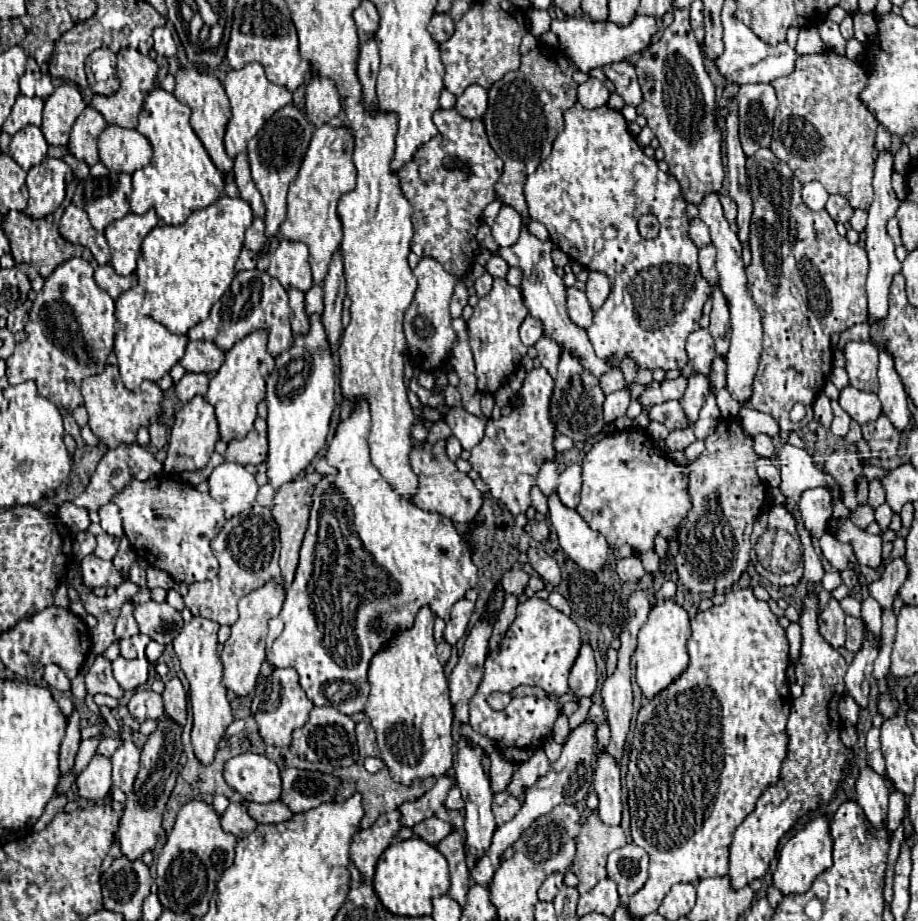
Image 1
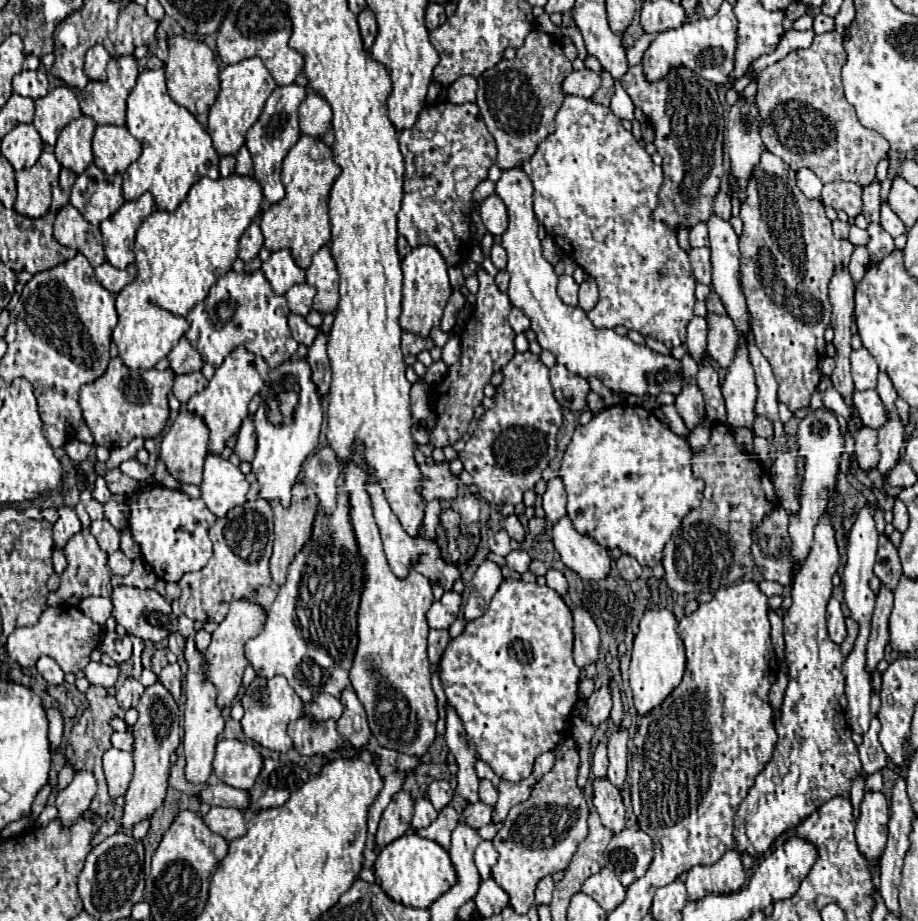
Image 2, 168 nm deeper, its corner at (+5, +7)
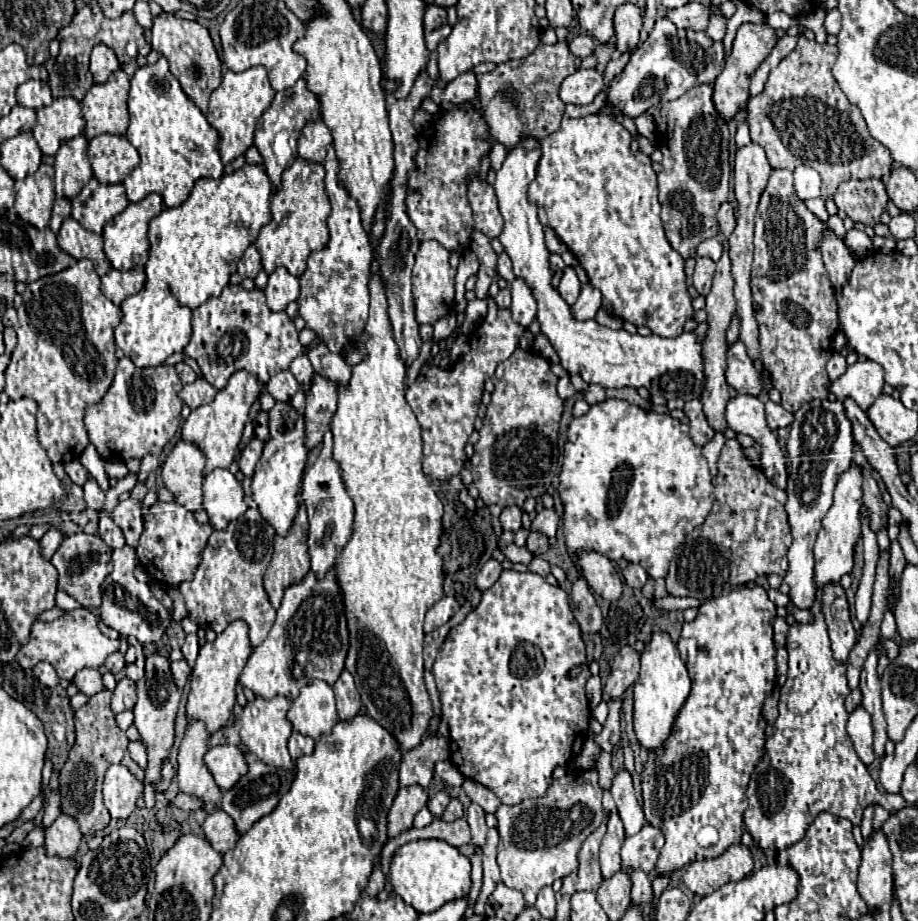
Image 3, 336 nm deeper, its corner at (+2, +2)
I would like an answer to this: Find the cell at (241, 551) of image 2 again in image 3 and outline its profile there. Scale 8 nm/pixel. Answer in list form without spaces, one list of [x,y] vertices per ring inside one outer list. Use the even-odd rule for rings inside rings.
[[[248,509],[242,517],[232,521],[226,531],[214,531],[202,551],[194,579],[184,581],[178,587],[186,601],[188,619],[202,629],[212,629],[216,635],[220,635],[232,621],[242,619],[250,629],[250,647],[256,649],[266,639],[276,617],[262,585],[272,555],[272,543],[274,529],[262,519],[258,509]]]

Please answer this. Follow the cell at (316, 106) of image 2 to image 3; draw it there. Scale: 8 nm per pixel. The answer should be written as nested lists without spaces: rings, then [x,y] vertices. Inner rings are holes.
[[[312,121],[302,129],[298,139],[298,157],[310,163],[322,163],[326,147],[332,143],[332,133],[322,121]]]

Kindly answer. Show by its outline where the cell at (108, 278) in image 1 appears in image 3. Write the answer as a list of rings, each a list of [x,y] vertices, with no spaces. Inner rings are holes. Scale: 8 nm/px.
[[[112,269],[102,277],[102,293],[114,303],[120,305],[126,297],[136,295],[146,283],[146,275],[142,269],[116,271]]]

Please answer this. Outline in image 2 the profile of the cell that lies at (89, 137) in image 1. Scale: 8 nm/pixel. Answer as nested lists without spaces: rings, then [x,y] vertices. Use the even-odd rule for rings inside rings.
[[[79,116],[59,132],[55,156],[61,162],[61,166],[75,170],[75,174],[81,174],[93,162],[91,138],[95,128],[97,124],[93,118]]]

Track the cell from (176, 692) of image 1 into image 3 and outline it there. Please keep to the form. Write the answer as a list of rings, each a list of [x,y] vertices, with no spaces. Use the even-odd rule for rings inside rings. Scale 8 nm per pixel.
[[[180,659],[180,661],[172,661],[172,675],[174,675],[174,683],[178,685],[178,689],[182,689],[188,681],[188,675],[190,675],[190,665],[186,663],[186,659]]]

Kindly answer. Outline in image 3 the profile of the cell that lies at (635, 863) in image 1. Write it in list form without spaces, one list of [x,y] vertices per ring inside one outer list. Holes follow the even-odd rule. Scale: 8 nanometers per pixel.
[[[646,825],[642,831],[624,841],[622,847],[622,863],[626,871],[634,871],[634,867],[650,873],[656,867],[660,849],[664,845],[664,833],[658,827]]]

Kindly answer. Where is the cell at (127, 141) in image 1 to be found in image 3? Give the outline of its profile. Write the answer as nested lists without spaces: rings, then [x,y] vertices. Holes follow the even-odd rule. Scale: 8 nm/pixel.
[[[98,135],[88,141],[88,159],[94,177],[102,185],[122,183],[126,175],[138,167],[138,151],[122,135]]]

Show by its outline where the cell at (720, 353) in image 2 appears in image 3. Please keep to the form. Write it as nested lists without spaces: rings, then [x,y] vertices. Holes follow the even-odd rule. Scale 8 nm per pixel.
[[[734,343],[728,349],[728,369],[726,369],[726,381],[730,387],[734,387],[738,393],[754,395],[758,397],[764,391],[762,379],[752,363],[752,359],[746,353],[744,343]]]

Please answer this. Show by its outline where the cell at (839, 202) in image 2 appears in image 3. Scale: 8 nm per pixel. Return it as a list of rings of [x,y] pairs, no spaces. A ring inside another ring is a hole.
[[[850,179],[838,187],[834,201],[852,221],[874,227],[886,211],[888,195],[880,179]]]

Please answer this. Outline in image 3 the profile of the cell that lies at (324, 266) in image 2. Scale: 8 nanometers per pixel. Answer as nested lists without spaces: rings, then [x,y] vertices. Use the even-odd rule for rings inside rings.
[[[326,147],[328,155],[324,161],[326,169],[326,195],[332,205],[332,213],[328,217],[328,231],[330,241],[324,249],[312,251],[310,259],[306,263],[306,271],[300,277],[300,297],[298,303],[298,315],[306,321],[306,327],[312,329],[320,343],[324,343],[332,353],[338,353],[344,357],[348,365],[356,365],[366,359],[366,355],[358,349],[358,341],[368,339],[364,325],[368,319],[368,281],[370,281],[370,267],[374,259],[374,247],[370,243],[370,237],[362,225],[358,201],[350,197],[346,187],[338,179],[340,161],[334,153],[334,147]]]

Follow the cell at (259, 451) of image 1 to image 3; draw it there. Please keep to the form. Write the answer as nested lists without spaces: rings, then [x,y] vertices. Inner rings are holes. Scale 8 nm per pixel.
[[[252,439],[244,451],[240,453],[240,459],[238,459],[238,465],[240,465],[240,471],[246,475],[246,477],[252,477],[254,475],[254,467],[262,455],[262,449],[264,449],[264,441],[260,439]]]

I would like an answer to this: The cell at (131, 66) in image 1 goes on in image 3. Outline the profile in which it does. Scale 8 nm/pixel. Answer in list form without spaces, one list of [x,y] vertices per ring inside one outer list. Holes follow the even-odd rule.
[[[118,69],[114,71],[106,83],[92,85],[86,97],[82,99],[82,115],[86,121],[84,135],[88,139],[110,133],[124,135],[128,129],[128,75]]]

